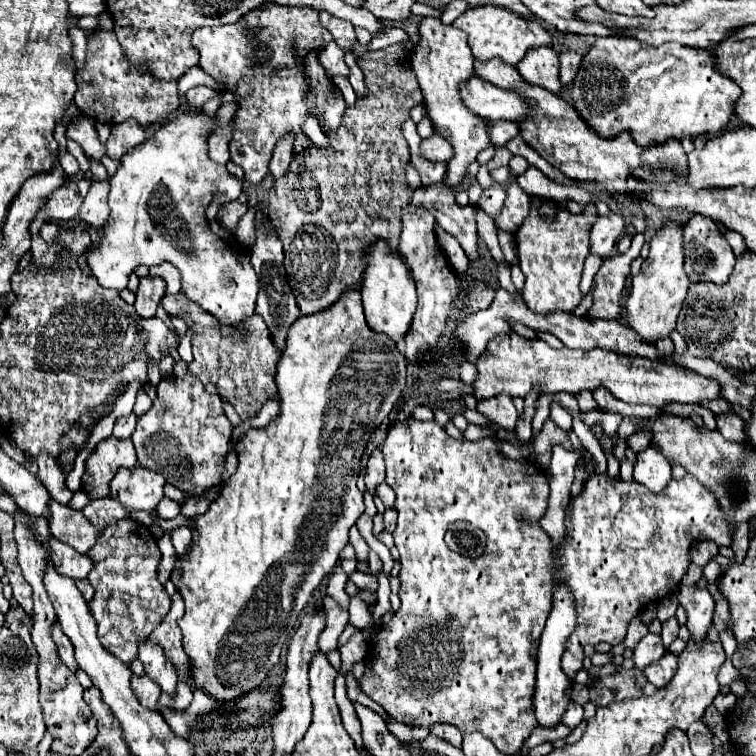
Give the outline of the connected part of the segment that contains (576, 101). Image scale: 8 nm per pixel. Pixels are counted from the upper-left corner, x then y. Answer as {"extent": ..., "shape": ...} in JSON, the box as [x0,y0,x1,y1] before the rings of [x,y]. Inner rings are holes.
{"extent":[573,37,741,145],"shape":[[[599,37],[583,57],[573,81],[573,107],[593,129],[597,129],[597,133],[601,133],[601,137],[615,137],[629,129],[639,145],[663,143],[671,137],[683,139],[699,137],[703,133],[719,133],[727,127],[739,95],[741,87],[717,69],[713,51],[697,51],[673,43],[653,47],[633,37]]]}

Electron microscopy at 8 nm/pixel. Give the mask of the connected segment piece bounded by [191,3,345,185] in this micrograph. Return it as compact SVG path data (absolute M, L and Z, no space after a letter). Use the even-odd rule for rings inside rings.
M265 3L265 9L261 5L241 21L225 27L201 27L193 31L193 47L199 51L199 63L207 75L215 77L219 85L223 85L225 91L231 91L235 95L237 111L233 115L233 137L229 141L229 151L231 151L231 161L243 167L245 171L245 181L251 185L259 185L265 175L267 175L267 165L271 161L271 151L275 143L285 137L285 133L293 133L297 137L295 141L295 155L305 155L307 149L313 145L311 139L303 131L303 123L309 115L307 109L311 109L311 115L321 123L325 129L337 129L345 111L345 99L339 91L339 87L333 83L333 77L325 71L325 67L319 61L319 55L325 51L325 47L333 41L329 37L327 29L321 29L319 25L319 13L309 7L285 7L277 3ZM245 25L261 25L261 33L257 37L249 39L249 29ZM263 45L263 59L257 61L257 47Z

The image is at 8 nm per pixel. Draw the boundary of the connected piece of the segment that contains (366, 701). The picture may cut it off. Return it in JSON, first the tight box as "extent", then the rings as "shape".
{"extent":[347,673,385,719],"shape":[[[347,673],[347,695],[349,695],[351,701],[359,701],[361,705],[367,705],[369,709],[373,709],[375,713],[379,713],[379,715],[385,719],[385,715],[383,715],[385,711],[383,711],[375,701],[371,701],[365,693],[359,691],[359,685],[357,685],[357,681],[355,681],[355,677],[353,677],[351,673]]]}

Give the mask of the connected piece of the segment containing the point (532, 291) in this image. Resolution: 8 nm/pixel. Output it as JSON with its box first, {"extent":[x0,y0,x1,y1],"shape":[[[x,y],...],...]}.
{"extent":[515,197,599,313],"shape":[[[531,197],[531,213],[515,233],[519,267],[525,273],[523,299],[535,313],[573,311],[581,301],[579,281],[583,273],[583,261],[589,253],[589,229],[597,221],[599,213],[595,203],[583,207],[583,213],[569,213],[565,205],[555,203],[557,217],[541,217],[539,209],[545,203],[543,197]]]}

